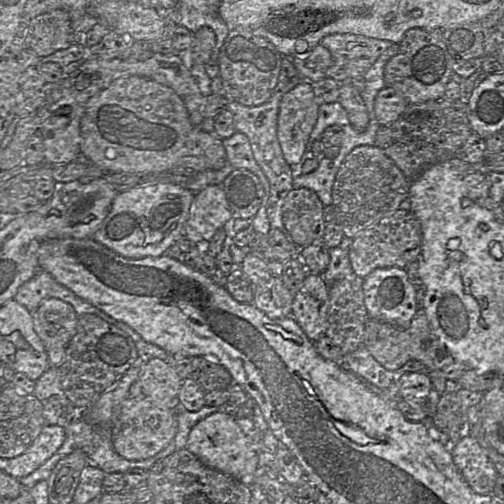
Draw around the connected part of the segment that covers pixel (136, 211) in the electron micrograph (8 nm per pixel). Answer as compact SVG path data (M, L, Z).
M172 183L137 186L118 193L92 238L126 258L159 257L175 243L189 218L195 193Z

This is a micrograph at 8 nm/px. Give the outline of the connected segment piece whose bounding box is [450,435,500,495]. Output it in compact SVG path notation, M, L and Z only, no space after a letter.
M467 435L450 450L455 465L470 487L481 495L492 493L500 475L479 443Z

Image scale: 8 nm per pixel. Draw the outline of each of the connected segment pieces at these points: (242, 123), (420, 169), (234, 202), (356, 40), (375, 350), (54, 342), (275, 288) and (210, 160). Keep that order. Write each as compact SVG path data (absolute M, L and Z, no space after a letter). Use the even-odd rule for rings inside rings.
M283 57L277 86L266 103L256 107L246 107L235 101L229 101L227 106L227 110L233 115L236 132L242 133L248 138L253 156L269 182L270 197L267 204L267 213L271 227L284 233L286 232L283 223L282 206L288 193L294 189L294 176L293 169L283 157L277 138L278 112L282 97L302 82L303 80L293 65L291 58Z
M437 99L408 104L397 120L379 127L375 145L412 182L433 165L459 157L459 151L471 133L467 101Z
M234 169L221 184L234 218L251 220L259 210L264 188L258 177L246 169Z
M331 34L320 41L331 54L333 64L326 77L339 83L363 79L377 58L393 43L355 34Z
M423 308L417 310L410 327L407 329L399 329L388 323L369 318L365 326L364 345L374 359L390 371L397 371L410 360L420 361L431 379L432 388L441 395L449 389L460 388L456 385L456 381L448 381L438 372L430 372L433 371L433 360L438 355L439 350L444 349L444 345L432 331Z
M58 298L44 300L32 313L34 329L47 352L49 367L60 367L65 357L66 348L76 333L79 316L71 304Z
M273 274L255 284L253 305L269 318L285 318L291 316L294 295L283 280Z
M154 53L147 60L129 61L121 58L106 59L88 55L77 64L77 68L82 74L90 77L90 84L81 90L69 88L68 95L58 100L58 111L65 107L65 112L62 112L62 115L58 111L55 112L55 115L49 117L38 131L43 139L45 162L47 164L62 165L84 157L107 173L198 173L205 170L218 170L228 164L226 151L222 144L223 140L220 140L214 134L199 130L199 125L204 121L203 111L206 97L202 95L197 81L178 56Z

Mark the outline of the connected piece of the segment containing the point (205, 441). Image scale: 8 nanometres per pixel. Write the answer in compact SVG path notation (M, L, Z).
M225 412L213 413L200 420L191 429L185 448L205 465L230 475L245 485L250 485L259 473L259 447L242 432L235 418Z

